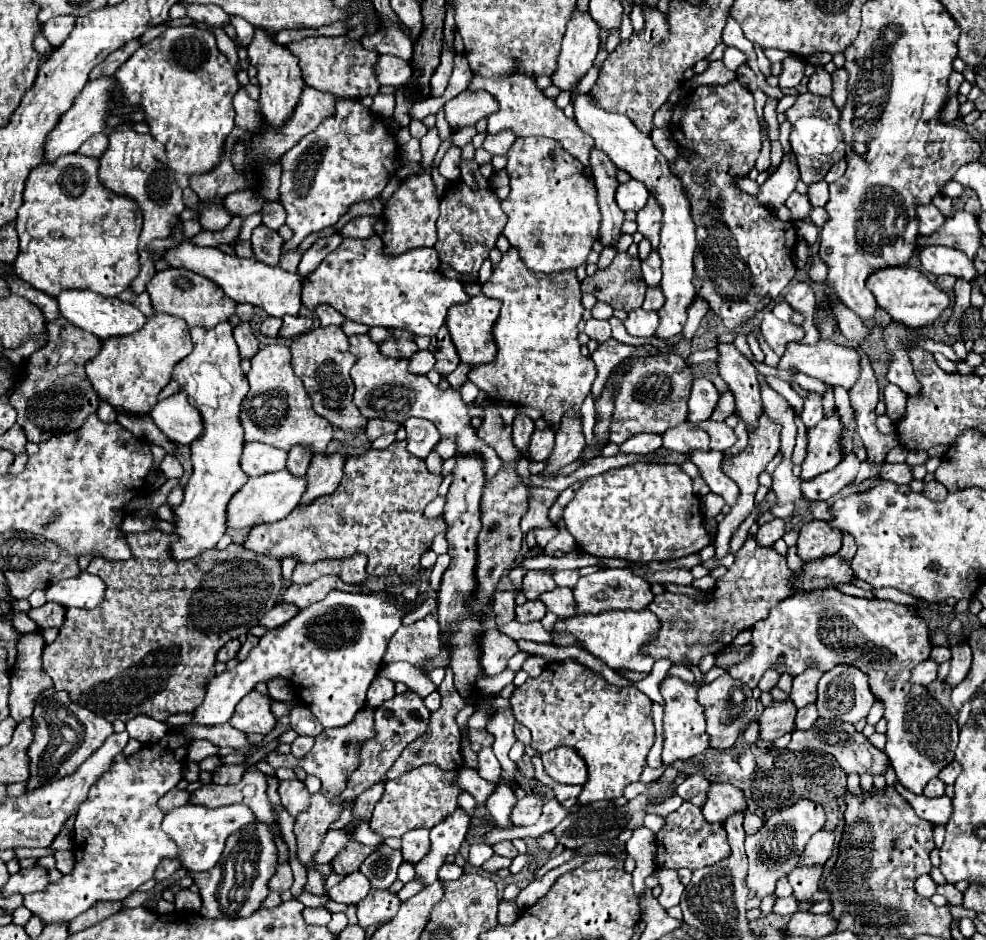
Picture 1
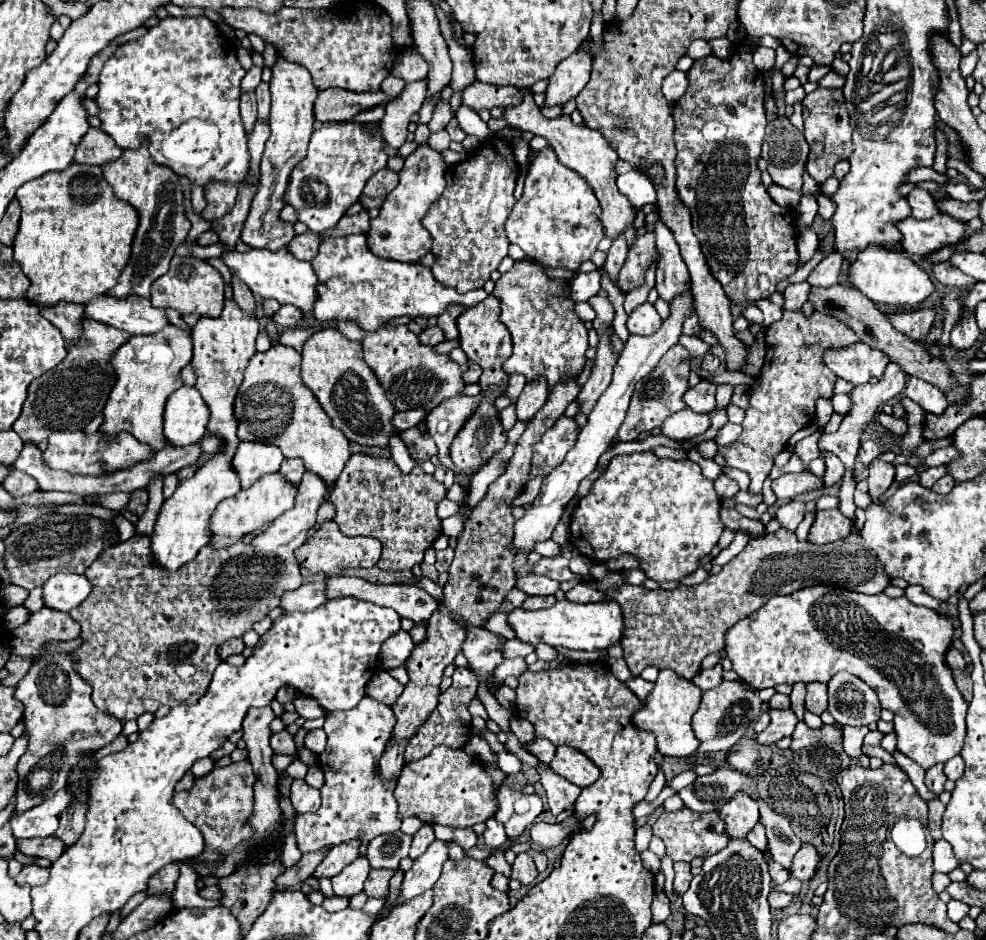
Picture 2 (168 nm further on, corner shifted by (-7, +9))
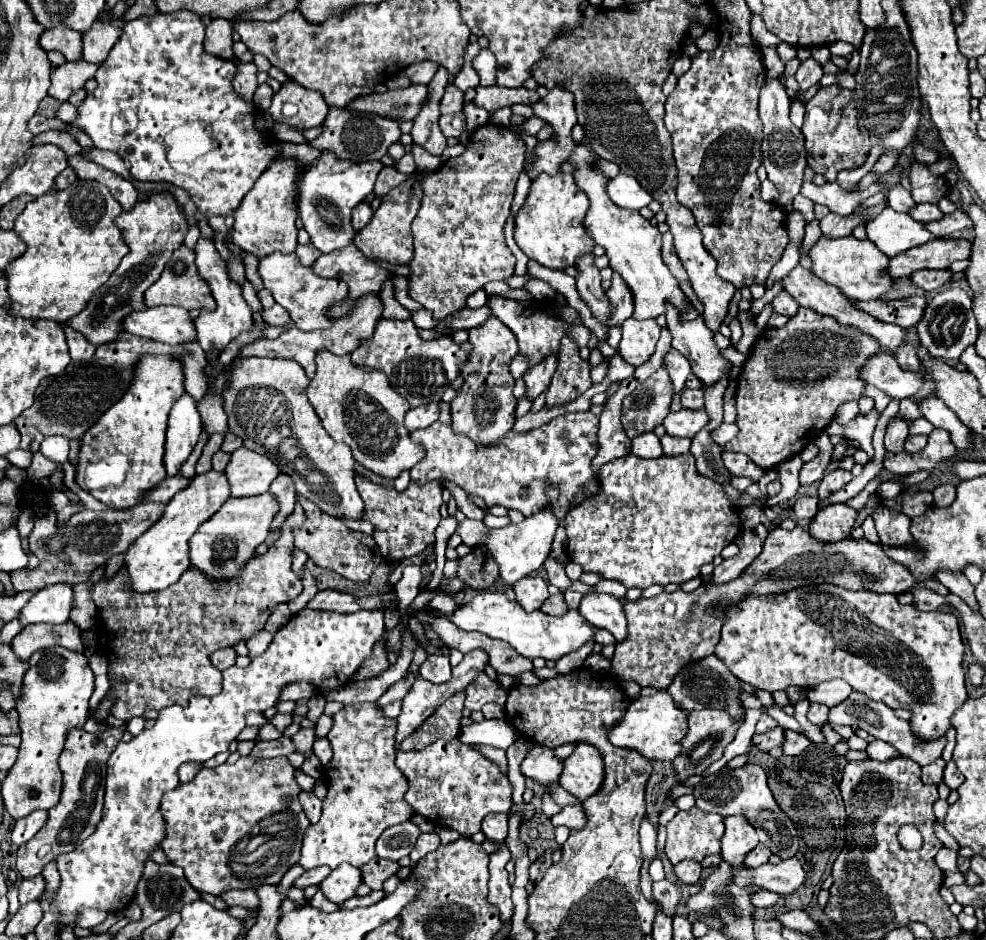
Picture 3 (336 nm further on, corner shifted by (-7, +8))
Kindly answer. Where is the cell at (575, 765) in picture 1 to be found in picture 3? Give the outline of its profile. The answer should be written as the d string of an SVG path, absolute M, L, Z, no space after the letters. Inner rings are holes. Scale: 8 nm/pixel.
M583 742L577 744L575 752L565 760L565 772L561 774L561 786L585 802L593 794L597 794L603 786L605 770L603 770L603 756L601 752Z

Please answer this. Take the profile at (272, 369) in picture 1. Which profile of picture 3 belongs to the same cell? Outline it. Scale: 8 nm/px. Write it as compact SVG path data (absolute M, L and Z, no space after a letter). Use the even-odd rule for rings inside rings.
M249 356L249 358L239 358L237 362L231 364L229 368L229 382L225 384L223 390L223 408L229 418L229 432L237 434L243 438L243 446L273 458L277 466L281 466L283 474L289 474L295 482L297 494L309 498L315 502L325 514L335 516L335 518L353 518L361 520L363 518L363 500L357 492L355 486L355 460L351 456L351 448L347 444L337 444L323 428L321 422L317 420L317 414L313 412L313 406L307 402L307 386L309 380L305 372L301 372L301 366L293 360L281 360L281 358L259 358L259 356Z

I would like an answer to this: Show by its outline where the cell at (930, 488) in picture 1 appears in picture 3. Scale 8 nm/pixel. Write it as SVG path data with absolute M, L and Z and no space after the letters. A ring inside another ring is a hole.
M941 484L933 490L933 496L935 496L935 506L947 508L955 500L955 486L953 484Z

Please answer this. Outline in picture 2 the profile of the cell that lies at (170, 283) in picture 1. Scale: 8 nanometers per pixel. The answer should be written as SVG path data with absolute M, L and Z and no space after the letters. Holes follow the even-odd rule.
M175 255L171 259L169 271L151 285L151 303L163 309L165 307L177 309L181 315L195 313L195 315L207 315L207 317L219 317L225 305L225 283L219 271L211 267L207 261Z

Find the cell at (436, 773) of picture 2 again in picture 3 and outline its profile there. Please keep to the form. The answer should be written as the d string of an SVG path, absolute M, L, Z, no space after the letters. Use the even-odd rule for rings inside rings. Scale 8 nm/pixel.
M459 738L435 740L423 750L403 752L397 750L397 768L407 776L409 790L405 800L413 806L415 814L425 816L435 826L449 826L461 836L473 836L481 830L481 822L491 812L509 812L513 786L509 778L473 746L463 744Z

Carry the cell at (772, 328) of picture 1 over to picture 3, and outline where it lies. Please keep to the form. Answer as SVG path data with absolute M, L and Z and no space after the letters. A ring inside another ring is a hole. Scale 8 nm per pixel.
M799 308L799 312L793 318L789 318L789 322L781 328L761 330L761 336L757 338L737 378L735 424L739 426L739 434L725 446L725 450L747 454L763 470L775 468L787 458L797 456L799 450L811 444L815 436L819 436L831 424L837 408L843 402L861 398L865 382L859 378L859 372L865 368L871 356L883 352L885 350L873 336L867 336L865 332L851 326L841 326L831 316L821 316L807 308Z

